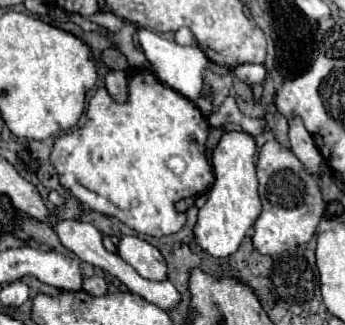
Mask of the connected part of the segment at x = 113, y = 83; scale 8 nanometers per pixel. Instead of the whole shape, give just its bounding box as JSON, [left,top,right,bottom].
[104,70,130,104]

